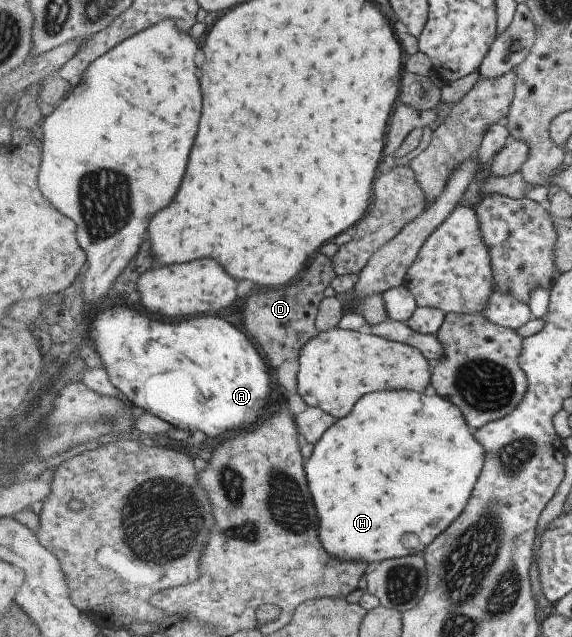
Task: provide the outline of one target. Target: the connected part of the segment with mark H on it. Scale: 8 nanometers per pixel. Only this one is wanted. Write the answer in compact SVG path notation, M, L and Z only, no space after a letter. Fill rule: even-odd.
M383 390L381 393L367 395L367 399L363 399L363 403L356 405L346 418L338 420L335 427L331 426L326 431L322 439L314 445L311 457L305 460L306 476L311 483L311 493L315 497L316 508L319 509L319 521L321 521L319 533L323 547L338 560L347 563L365 562L371 567L375 567L385 560L410 556L413 552L423 553L463 513L463 509L466 509L467 503L474 495L474 489L486 462L485 448L475 439L474 431L467 423L461 408L433 390L429 390L427 393L417 393L415 390ZM409 533L415 535L415 537L411 537L413 543L417 543L415 539L419 539L419 545L414 550L405 545L409 539L407 537Z

